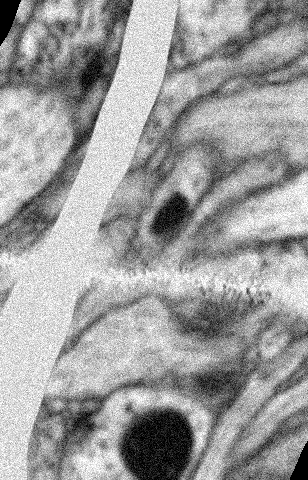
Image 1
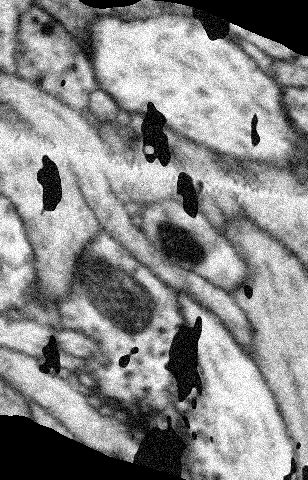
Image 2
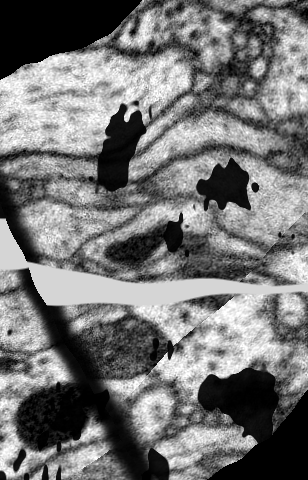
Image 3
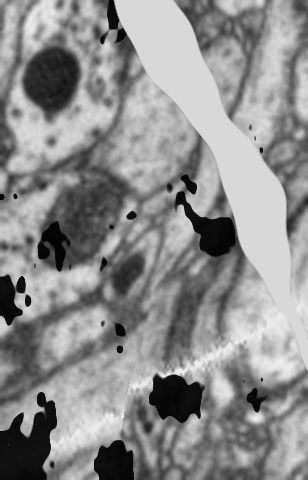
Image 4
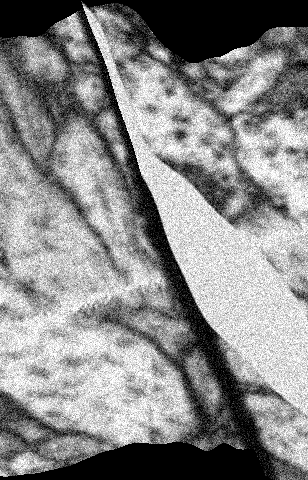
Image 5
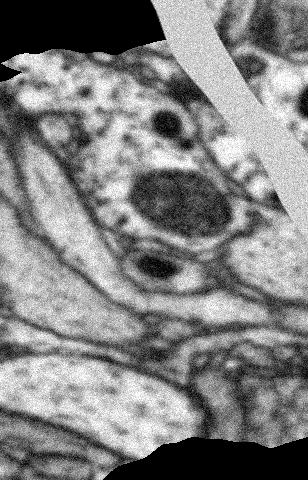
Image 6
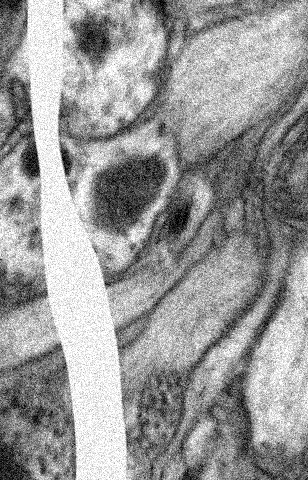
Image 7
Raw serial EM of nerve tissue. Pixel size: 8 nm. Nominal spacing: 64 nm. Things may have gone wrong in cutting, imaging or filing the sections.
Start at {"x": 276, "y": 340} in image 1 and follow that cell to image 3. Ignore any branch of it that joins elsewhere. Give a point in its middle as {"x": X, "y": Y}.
{"x": 154, "y": 408}

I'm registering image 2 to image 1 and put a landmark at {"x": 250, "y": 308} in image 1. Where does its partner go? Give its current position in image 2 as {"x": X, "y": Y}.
{"x": 115, "y": 314}

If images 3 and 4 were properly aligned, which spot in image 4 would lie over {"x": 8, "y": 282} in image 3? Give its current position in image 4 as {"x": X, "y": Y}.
{"x": 242, "y": 107}

